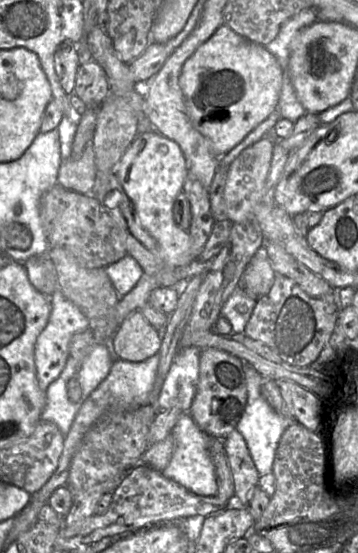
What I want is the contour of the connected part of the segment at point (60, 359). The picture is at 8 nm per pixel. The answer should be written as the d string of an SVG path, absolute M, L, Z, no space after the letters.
M57 289L49 298L51 312L48 322L37 337L34 349L34 363L38 384L44 392L48 385L53 382L62 372L69 357L69 345L74 334L89 329L89 320L81 310L69 301Z

